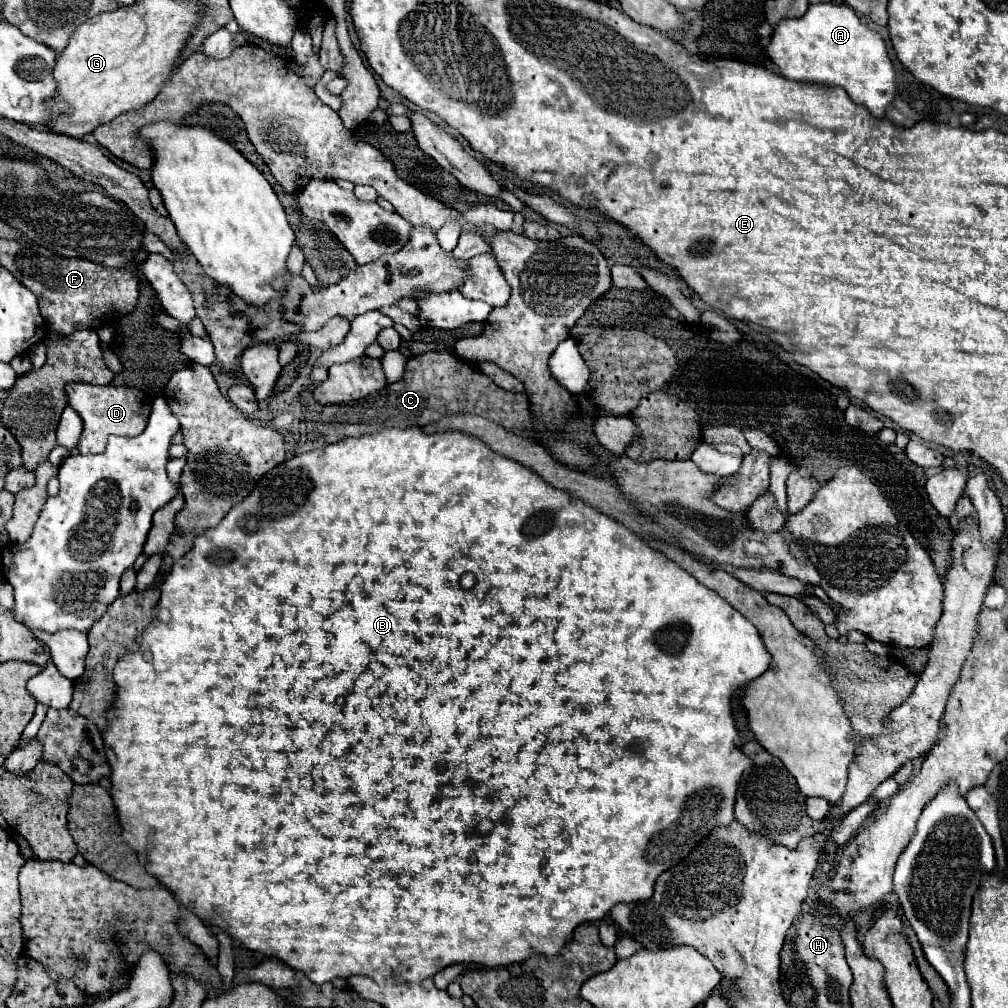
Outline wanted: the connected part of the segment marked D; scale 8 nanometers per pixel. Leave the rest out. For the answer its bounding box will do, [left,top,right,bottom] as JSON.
[66,383,152,455]

